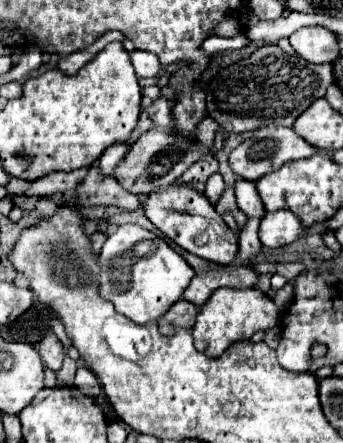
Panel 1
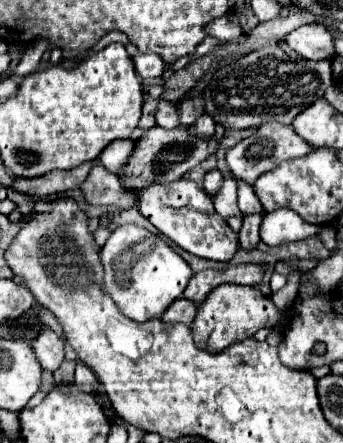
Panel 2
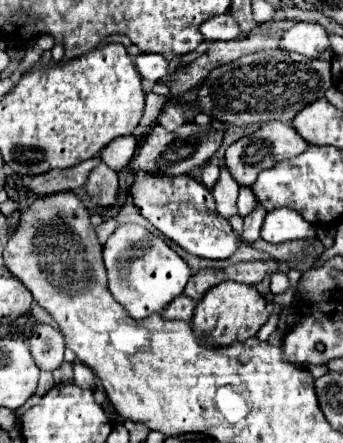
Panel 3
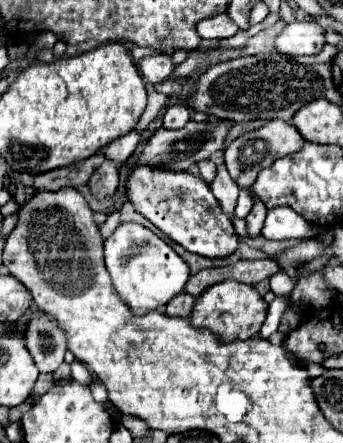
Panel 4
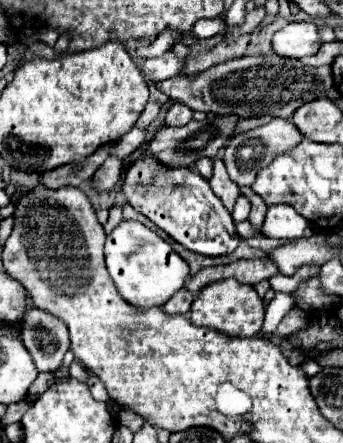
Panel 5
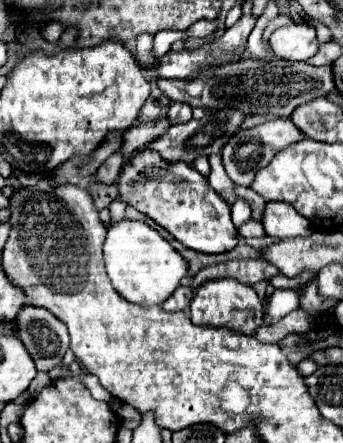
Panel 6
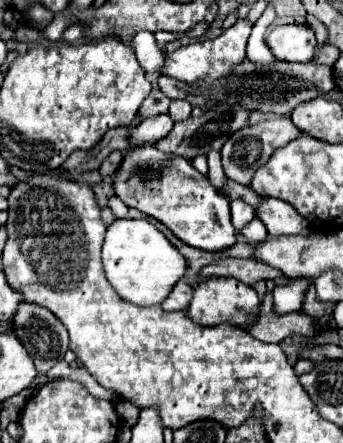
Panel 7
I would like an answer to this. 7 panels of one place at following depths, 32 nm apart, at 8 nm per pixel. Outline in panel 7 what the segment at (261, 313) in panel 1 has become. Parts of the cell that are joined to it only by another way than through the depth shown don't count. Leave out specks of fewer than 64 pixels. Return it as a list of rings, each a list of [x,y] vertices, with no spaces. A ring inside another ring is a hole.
[[[206,278],[194,288],[192,302],[188,306],[188,316],[202,326],[216,326],[222,322],[230,322],[236,326],[246,328],[256,316],[258,316],[260,300],[256,296],[256,290],[252,286],[246,286],[244,282],[236,278]]]

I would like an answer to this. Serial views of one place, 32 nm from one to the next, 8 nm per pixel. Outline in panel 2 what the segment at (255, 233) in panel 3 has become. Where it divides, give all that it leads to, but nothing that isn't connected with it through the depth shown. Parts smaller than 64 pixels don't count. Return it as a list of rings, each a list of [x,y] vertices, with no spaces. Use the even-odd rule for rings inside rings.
[[[262,212],[252,214],[252,216],[244,216],[244,226],[240,230],[240,246],[246,250],[256,248],[256,244],[260,242],[260,224],[262,224]]]

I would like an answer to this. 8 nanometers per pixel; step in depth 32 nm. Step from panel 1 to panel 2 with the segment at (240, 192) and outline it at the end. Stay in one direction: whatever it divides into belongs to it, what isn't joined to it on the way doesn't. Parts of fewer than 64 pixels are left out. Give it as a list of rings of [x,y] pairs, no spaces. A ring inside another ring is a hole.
[[[238,182],[238,208],[240,208],[240,212],[244,216],[246,214],[254,214],[254,212],[262,212],[262,204],[260,204],[260,200],[254,194],[250,184]]]

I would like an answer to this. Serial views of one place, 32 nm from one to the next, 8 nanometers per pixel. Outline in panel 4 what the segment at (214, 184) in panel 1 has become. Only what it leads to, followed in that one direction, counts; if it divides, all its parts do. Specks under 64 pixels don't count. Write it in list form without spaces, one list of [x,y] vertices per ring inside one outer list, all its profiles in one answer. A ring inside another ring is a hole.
[[[200,160],[200,164],[198,164],[198,172],[200,172],[200,176],[202,176],[202,180],[204,182],[212,182],[212,178],[214,178],[214,170],[216,170],[216,164],[212,162],[212,160]]]

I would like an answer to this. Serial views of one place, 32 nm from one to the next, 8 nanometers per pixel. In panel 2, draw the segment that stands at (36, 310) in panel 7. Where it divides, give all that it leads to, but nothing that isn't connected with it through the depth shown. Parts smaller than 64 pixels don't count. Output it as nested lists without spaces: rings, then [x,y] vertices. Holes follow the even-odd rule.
[[[48,326],[38,332],[38,338],[30,342],[42,370],[56,370],[64,360],[64,340]]]

